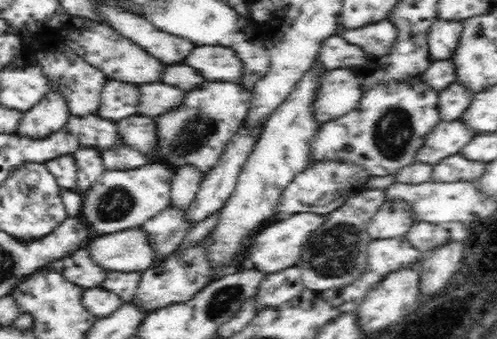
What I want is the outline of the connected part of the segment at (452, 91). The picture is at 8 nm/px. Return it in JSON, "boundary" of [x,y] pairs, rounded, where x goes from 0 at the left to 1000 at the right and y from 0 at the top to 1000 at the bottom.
{"boundary":[[[913,239],[885,271],[885,333],[889,357],[913,354],[938,336],[958,277],[938,245]]]}

